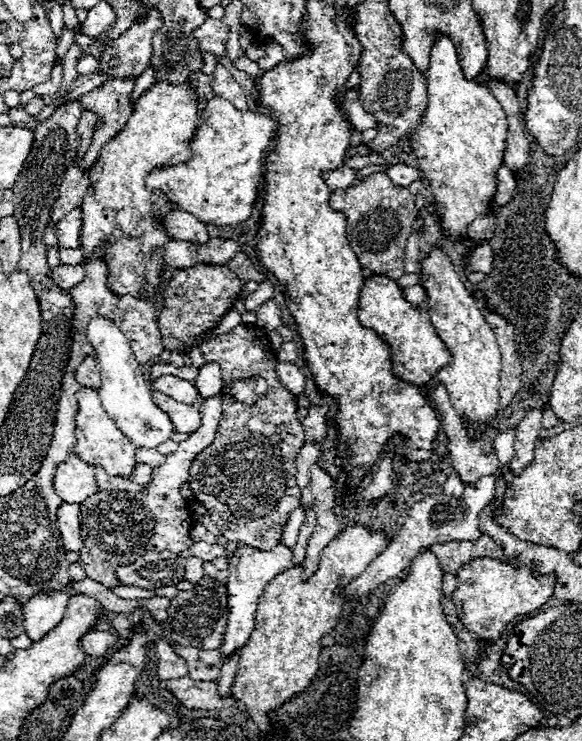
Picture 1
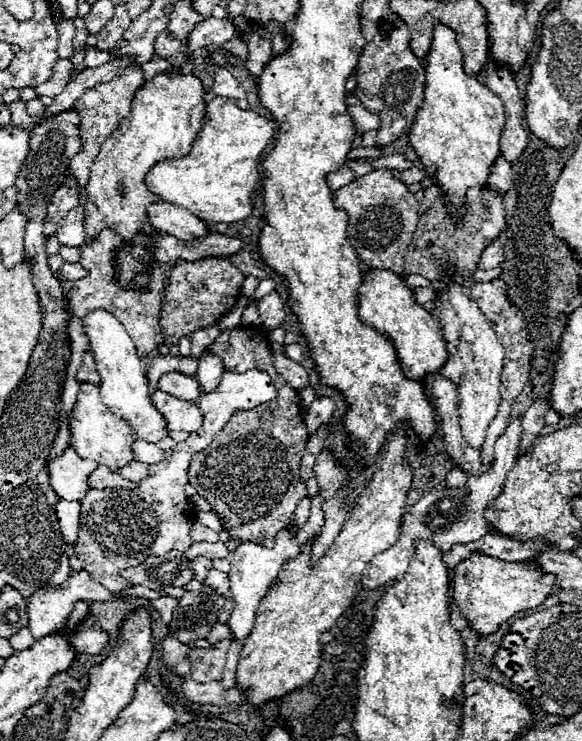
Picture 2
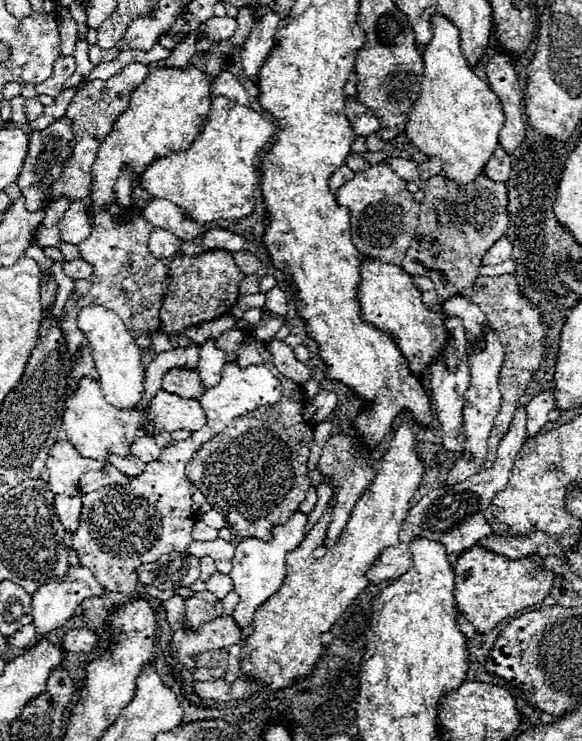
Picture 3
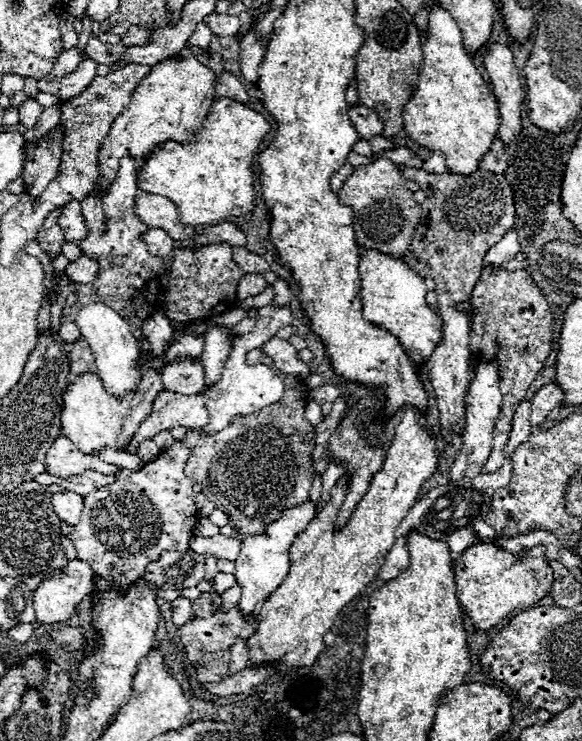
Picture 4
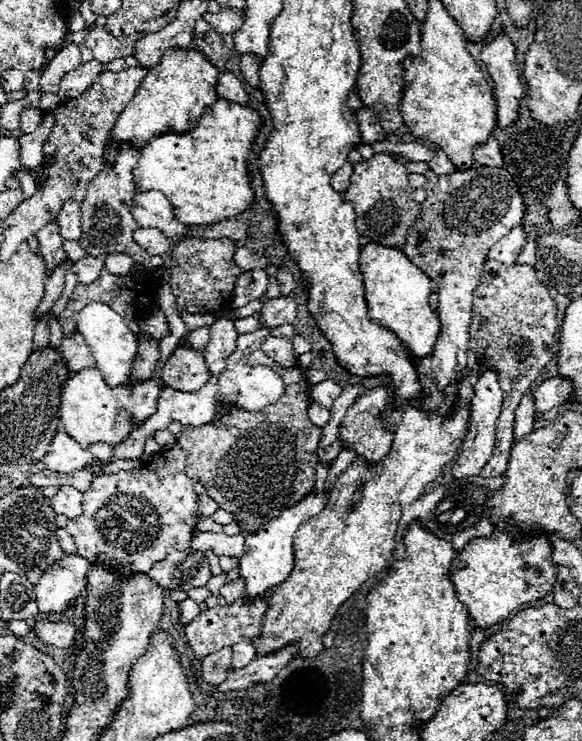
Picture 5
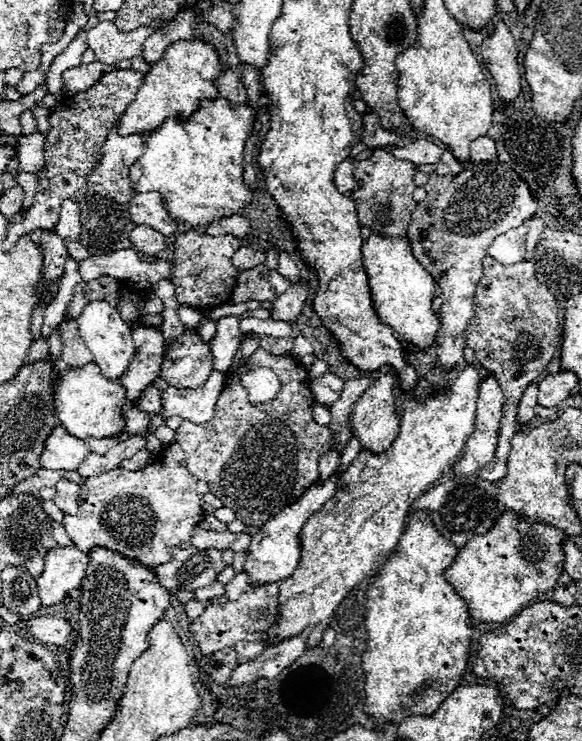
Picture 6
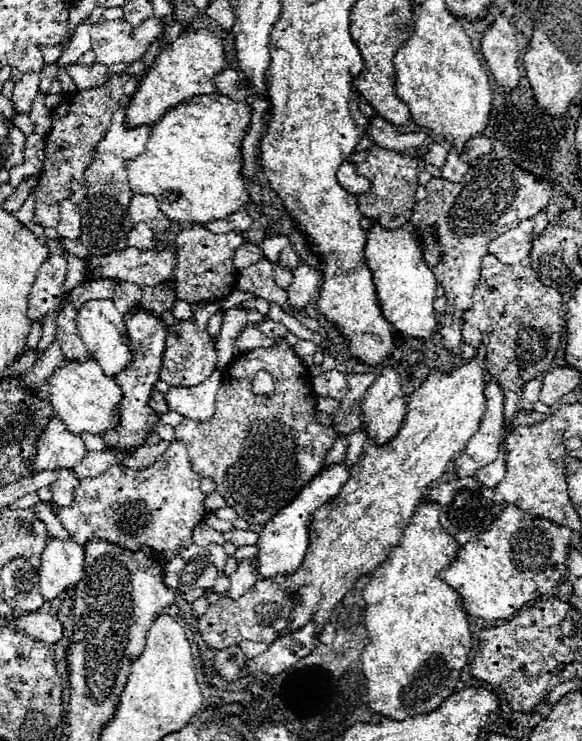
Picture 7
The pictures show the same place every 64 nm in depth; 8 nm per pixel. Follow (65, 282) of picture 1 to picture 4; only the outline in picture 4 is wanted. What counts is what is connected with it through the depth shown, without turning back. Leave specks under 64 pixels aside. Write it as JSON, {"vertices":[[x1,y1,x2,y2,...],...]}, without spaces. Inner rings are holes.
{"vertices":[[86,256,70,262,70,264,66,266,66,270,64,270,64,274,66,274,70,280,78,282,78,284,92,282,92,280,96,278,96,272,98,272,98,264,96,264,94,260,90,260,90,258,86,258]]}

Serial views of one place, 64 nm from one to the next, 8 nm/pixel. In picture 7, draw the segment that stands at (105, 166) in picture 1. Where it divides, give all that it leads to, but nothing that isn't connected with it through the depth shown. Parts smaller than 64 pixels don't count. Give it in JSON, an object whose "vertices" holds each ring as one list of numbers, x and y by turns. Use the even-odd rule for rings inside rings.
{"vertices":[[202,28,196,32,182,34,158,54,156,62,146,72,146,78,142,78,138,90,134,92,126,108,126,128,154,126,166,114,166,110,202,94,216,94,218,90,212,78,214,74,218,74,218,70,224,68,226,68,226,60,224,60,222,44,210,30]]}

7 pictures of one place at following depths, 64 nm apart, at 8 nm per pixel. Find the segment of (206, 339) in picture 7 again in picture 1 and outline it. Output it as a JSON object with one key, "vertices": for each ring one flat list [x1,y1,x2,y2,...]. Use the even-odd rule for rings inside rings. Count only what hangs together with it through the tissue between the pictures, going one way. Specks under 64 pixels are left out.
{"vertices":[[160,376,152,382,152,390,162,394,170,394,170,398,178,398,178,402,196,402,200,398,196,386,188,380,180,380,176,376]]}

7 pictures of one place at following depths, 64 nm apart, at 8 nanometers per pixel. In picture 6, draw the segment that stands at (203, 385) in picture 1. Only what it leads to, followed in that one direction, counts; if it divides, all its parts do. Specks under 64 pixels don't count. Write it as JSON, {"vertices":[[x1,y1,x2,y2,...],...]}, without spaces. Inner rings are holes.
{"vertices":[[226,316,220,318,216,324,216,336,210,340,210,352,212,352,212,366,218,372,226,372,232,364,232,356,238,350,240,344,240,330,238,330,240,318]]}

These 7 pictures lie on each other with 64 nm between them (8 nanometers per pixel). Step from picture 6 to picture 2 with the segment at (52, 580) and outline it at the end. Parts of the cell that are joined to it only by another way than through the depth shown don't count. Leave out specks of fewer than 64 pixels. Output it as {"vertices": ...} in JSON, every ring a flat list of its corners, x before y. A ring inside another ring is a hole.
{"vertices":[[80,570,76,574,70,574,70,578,62,584,62,586,50,586,50,588,42,588,36,594,30,596,28,600,28,630,32,632,32,636,36,640,52,634,56,628,60,628,68,614,72,612,72,606,76,600,96,600,96,602,110,602,114,598,112,592,108,592,102,584,96,584,88,572]]}

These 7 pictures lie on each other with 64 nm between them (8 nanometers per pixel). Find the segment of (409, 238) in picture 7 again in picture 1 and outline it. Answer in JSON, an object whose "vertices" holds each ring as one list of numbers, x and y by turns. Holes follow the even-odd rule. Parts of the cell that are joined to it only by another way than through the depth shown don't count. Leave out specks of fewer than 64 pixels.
{"vertices":[[374,274,366,280,360,292,360,310,358,320,362,326,374,330,384,342,390,344,392,352,392,368,394,376,406,380,414,386,424,386,428,380,436,376,436,372,452,360,452,354,438,338,434,326,430,324,430,316,424,308,418,308,402,298,402,288,396,280,384,278,382,274]]}

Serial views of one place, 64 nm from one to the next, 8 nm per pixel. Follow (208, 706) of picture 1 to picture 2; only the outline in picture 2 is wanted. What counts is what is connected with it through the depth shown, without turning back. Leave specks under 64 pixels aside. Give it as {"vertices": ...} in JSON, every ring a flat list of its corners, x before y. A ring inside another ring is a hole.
{"vertices":[[184,680,182,682,182,692,188,702,192,704,214,704,214,706,228,706,232,702,240,702,242,694,238,688,224,690,220,682,208,682,200,684,194,680]]}

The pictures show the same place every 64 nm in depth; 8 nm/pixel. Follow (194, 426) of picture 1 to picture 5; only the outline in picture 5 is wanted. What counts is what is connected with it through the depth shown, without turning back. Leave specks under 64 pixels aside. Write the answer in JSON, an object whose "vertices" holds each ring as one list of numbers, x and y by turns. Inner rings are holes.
{"vertices":[[210,378,206,382,206,386,198,392,178,392,178,390,172,390,172,388,164,388,162,394,158,396,158,406,156,406,156,412,146,418,138,428,136,432,130,434,130,438,126,438,126,442,114,446,114,458,140,458,142,456,142,450,144,450,144,444,148,438,154,436,156,430,164,430,168,428,172,422,180,422,182,426,204,426,204,424,210,424,212,422,212,416,214,416,214,394,218,390,218,380,216,378]]}

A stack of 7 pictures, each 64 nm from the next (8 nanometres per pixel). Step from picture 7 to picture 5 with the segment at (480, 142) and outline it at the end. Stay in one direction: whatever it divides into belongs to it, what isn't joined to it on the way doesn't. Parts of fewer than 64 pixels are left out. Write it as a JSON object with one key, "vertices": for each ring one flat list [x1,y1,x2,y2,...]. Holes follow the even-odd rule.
{"vertices":[[490,138,486,144,482,144,474,150,474,160,480,166,488,166,488,168,502,168,504,166,504,156,500,152,500,144,494,138]]}

